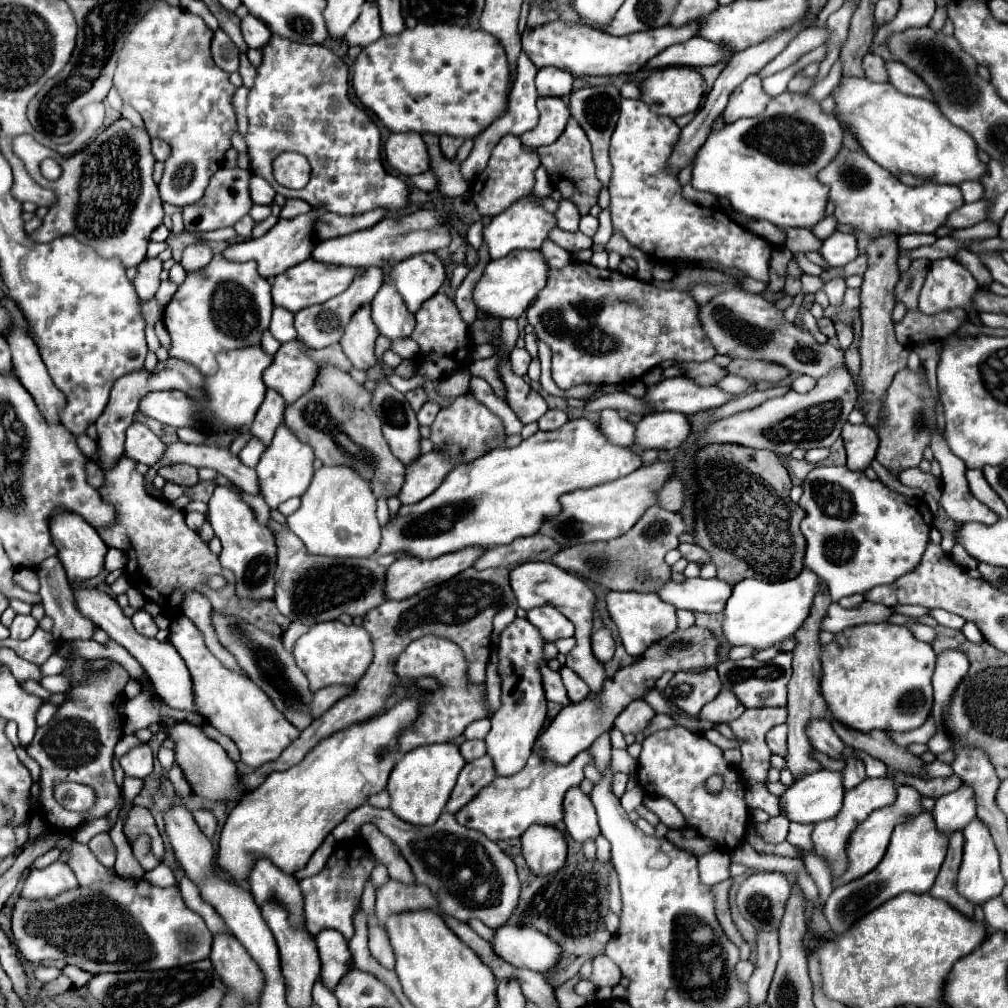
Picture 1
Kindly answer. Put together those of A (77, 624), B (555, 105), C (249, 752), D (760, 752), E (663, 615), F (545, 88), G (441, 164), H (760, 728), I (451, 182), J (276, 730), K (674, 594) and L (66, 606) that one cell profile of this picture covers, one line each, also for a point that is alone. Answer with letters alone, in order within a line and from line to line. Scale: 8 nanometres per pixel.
A L
B
C J
D H
E
F
G I
K

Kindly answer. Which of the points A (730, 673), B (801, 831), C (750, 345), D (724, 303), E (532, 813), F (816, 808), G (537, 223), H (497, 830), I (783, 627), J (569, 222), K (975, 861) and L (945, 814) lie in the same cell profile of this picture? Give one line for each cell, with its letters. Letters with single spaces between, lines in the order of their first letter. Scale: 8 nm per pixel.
A
B
C D
E H
F
G
I
J
K
L

